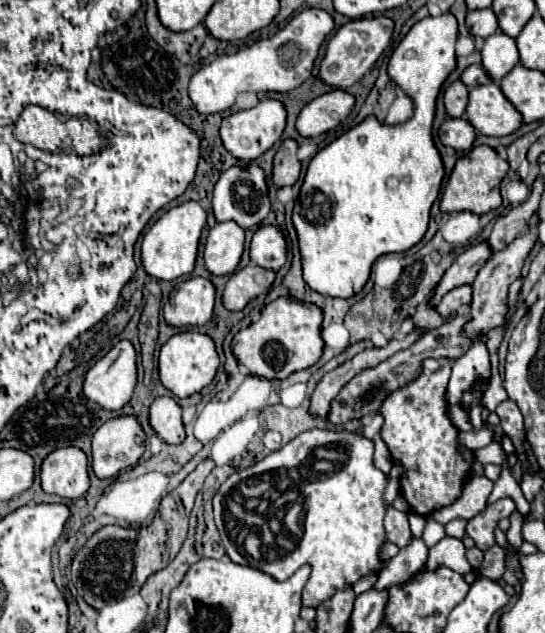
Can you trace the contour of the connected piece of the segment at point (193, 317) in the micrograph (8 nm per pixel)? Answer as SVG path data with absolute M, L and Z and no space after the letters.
M190 278L176 286L164 306L170 326L204 326L212 318L214 286L208 278Z

